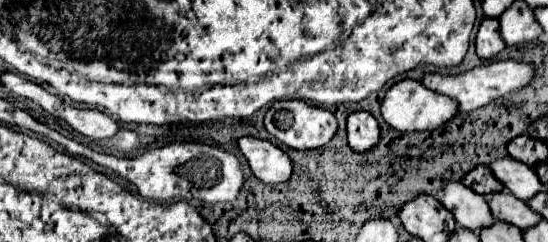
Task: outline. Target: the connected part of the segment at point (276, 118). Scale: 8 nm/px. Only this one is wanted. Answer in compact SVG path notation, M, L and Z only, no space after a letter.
M279 100L273 102L273 106L265 114L265 130L289 148L309 150L309 148L325 146L335 136L337 120L333 112L319 106L311 106L303 100Z

